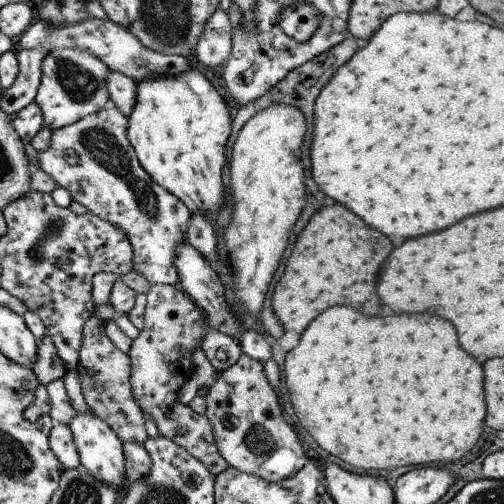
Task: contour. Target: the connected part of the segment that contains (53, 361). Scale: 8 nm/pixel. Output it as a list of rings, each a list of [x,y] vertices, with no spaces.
[[[50,335],[44,336],[42,340],[38,340],[39,344],[39,360],[33,368],[34,374],[38,376],[42,385],[47,385],[52,380],[61,379],[66,374],[67,367],[65,362],[57,353]]]

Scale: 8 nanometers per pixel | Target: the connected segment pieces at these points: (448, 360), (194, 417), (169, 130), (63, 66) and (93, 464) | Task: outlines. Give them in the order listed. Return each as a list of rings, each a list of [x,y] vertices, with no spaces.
[[[332,306],[327,308],[301,333],[298,345],[288,351],[284,361],[284,378],[290,393],[292,408],[300,424],[312,434],[312,438],[332,456],[348,462],[360,470],[392,470],[400,466],[422,466],[422,464],[446,464],[452,460],[460,460],[460,456],[468,454],[483,436],[482,424],[486,414],[484,402],[484,370],[482,366],[468,356],[456,338],[456,330],[448,320],[440,320],[432,314],[412,314],[412,316],[386,316],[386,318],[368,318],[354,308]]]
[[[153,284],[148,290],[146,308],[144,308],[144,328],[140,334],[132,340],[127,355],[131,362],[130,384],[135,400],[139,407],[148,413],[156,424],[159,434],[175,441],[182,448],[187,449],[196,460],[203,461],[212,474],[222,474],[230,466],[227,460],[219,452],[218,442],[215,437],[212,422],[206,415],[198,414],[190,408],[190,403],[180,401],[180,390],[191,376],[189,369],[192,367],[192,356],[198,346],[204,342],[204,324],[206,324],[204,312],[199,308],[182,288],[175,285]]]
[[[192,68],[192,72],[182,72],[178,76],[162,76],[137,82],[139,98],[135,110],[130,116],[130,126],[127,128],[128,140],[135,147],[139,163],[150,173],[152,180],[163,185],[168,192],[179,197],[187,204],[191,212],[208,214],[210,222],[216,224],[218,219],[212,216],[222,206],[224,184],[222,184],[222,166],[226,162],[224,148],[230,138],[230,110],[224,104],[222,96],[216,88],[202,76],[202,72]]]
[[[80,48],[51,50],[44,59],[40,86],[34,98],[43,112],[44,127],[59,131],[85,116],[102,111],[111,98],[107,84],[110,74],[111,69],[94,53]]]
[[[92,411],[77,414],[70,424],[67,424],[75,434],[75,444],[79,451],[79,460],[92,476],[112,488],[120,491],[127,485],[127,456],[124,442],[105,420],[100,420]]]

